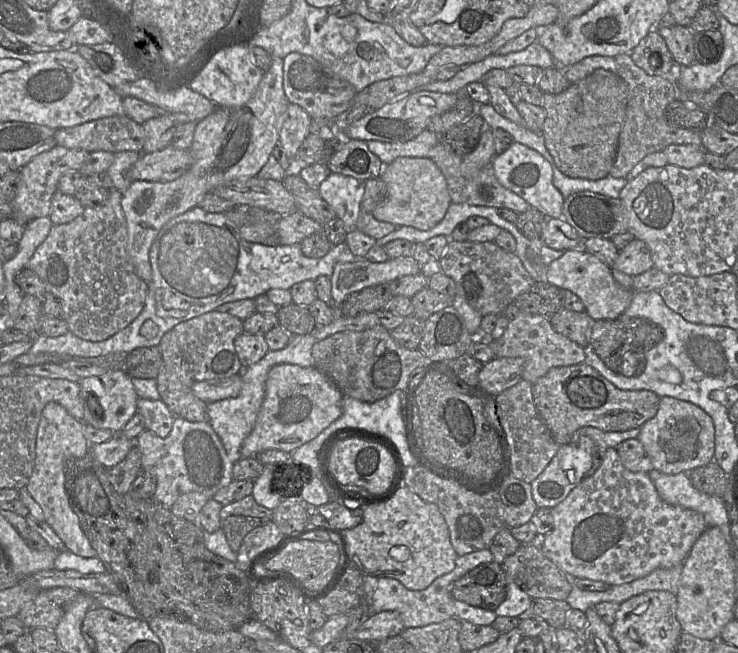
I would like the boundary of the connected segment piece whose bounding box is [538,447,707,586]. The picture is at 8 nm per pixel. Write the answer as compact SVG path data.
M611 447L607 448L597 471L583 479L551 512L553 529L538 540L543 554L570 578L602 581L610 586L630 583L656 569L682 564L707 528L701 513L663 501L648 473L625 468L617 449Z

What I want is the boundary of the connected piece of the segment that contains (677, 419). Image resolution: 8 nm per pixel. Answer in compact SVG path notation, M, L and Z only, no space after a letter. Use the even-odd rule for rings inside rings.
M661 397L655 417L640 427L637 437L652 459L653 469L665 474L690 472L715 460L715 428L699 406L674 397Z

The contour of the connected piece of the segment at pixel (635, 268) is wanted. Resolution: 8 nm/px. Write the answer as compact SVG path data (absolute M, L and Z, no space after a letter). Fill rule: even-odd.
M634 239L620 251L611 268L634 277L653 267L654 264L648 245L642 240Z

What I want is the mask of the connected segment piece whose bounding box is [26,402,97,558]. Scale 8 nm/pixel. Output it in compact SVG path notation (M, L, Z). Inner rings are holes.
M49 402L43 409L36 439L36 458L34 468L26 490L39 504L44 514L44 521L53 528L61 538L65 549L74 554L93 558L96 551L90 545L80 527L79 519L70 506L70 498L65 487L65 463L90 453L91 444L83 432L82 421L72 417L67 410L56 402Z

